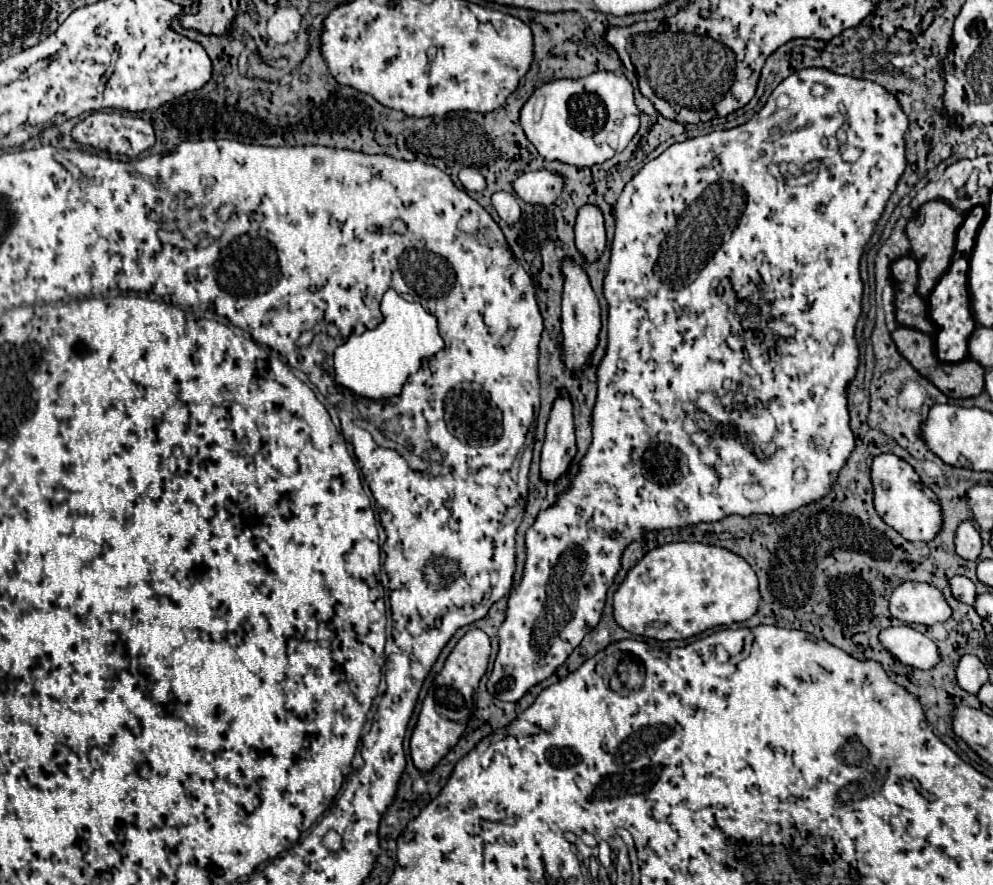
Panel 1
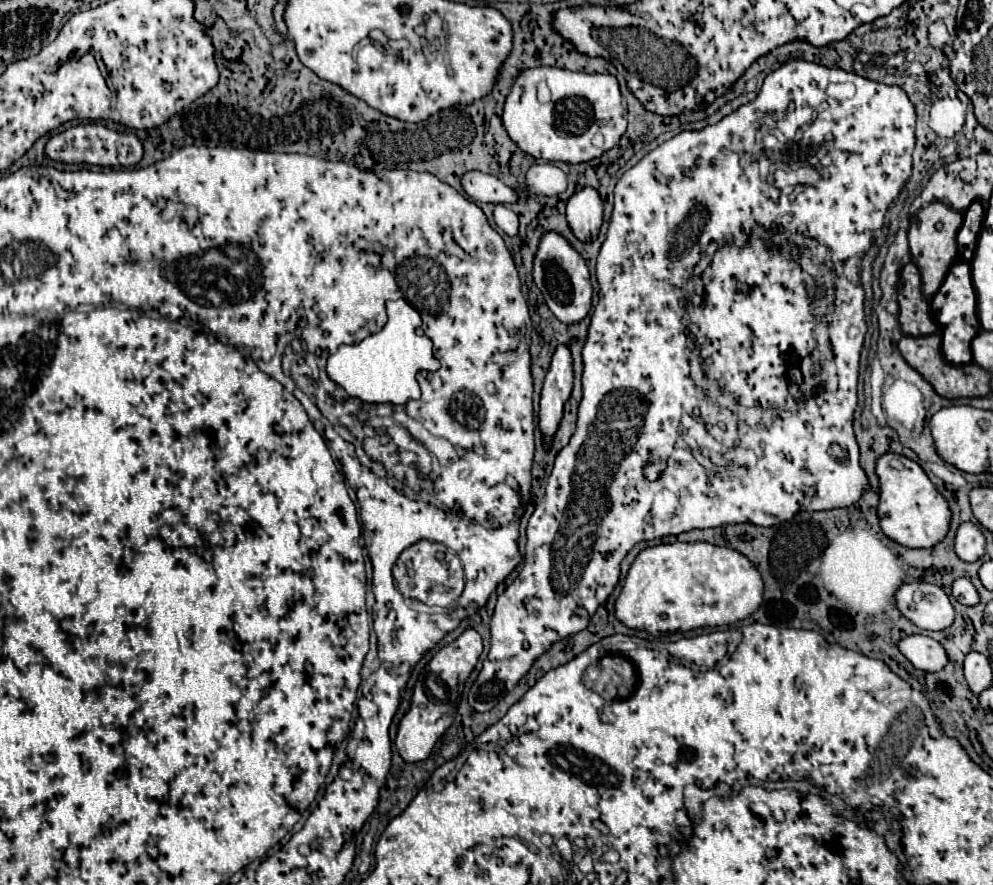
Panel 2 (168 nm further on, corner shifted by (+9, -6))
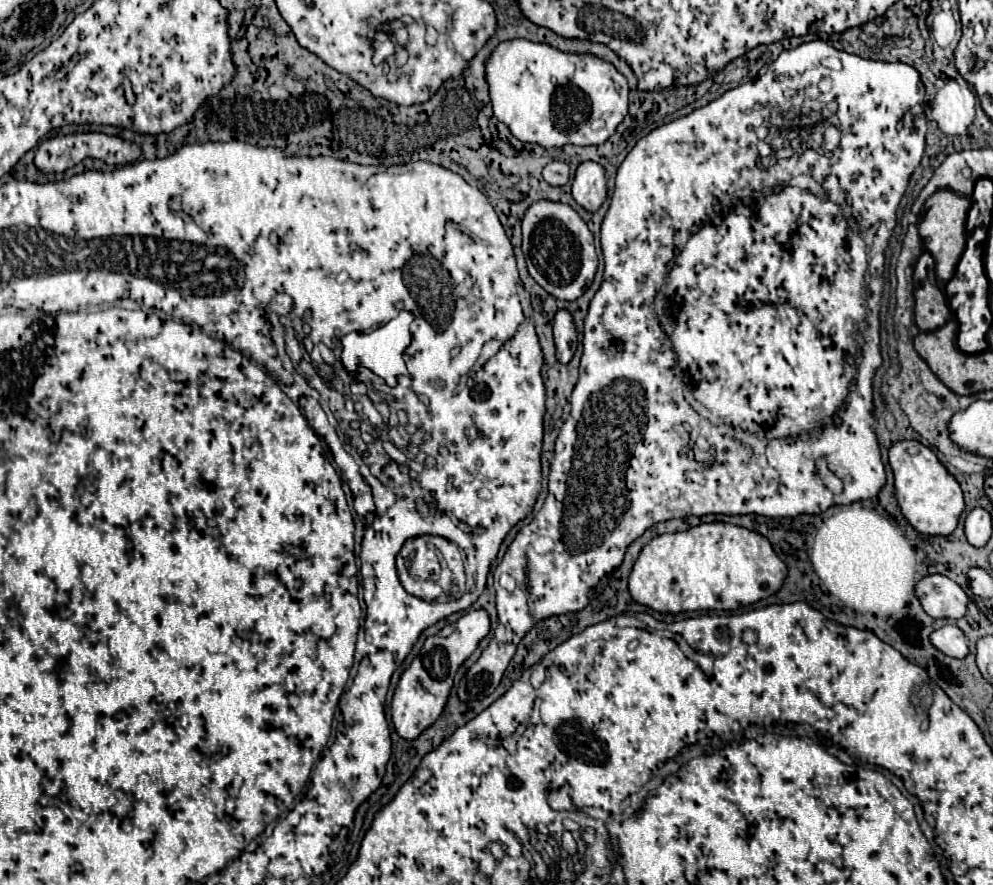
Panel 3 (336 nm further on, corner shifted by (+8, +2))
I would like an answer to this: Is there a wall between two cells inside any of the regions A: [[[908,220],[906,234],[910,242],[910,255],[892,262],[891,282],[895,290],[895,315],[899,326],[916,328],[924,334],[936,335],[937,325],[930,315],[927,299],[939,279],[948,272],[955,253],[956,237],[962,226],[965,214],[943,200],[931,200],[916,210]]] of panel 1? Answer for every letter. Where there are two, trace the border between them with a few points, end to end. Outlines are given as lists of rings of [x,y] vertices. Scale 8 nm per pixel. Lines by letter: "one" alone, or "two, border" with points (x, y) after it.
A: two, border (911, 254), (917, 265), (916, 291), (926, 300)

